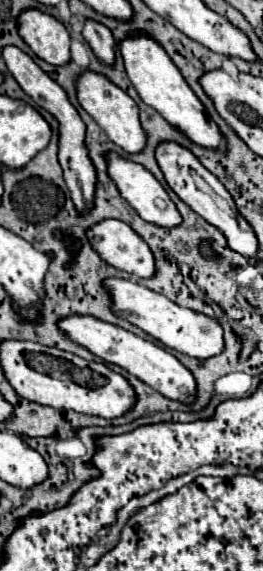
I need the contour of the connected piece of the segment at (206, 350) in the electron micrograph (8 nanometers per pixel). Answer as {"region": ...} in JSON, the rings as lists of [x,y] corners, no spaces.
{"region":[[[108,277],[102,281],[102,285],[104,285],[104,289],[108,289],[112,313],[130,321],[132,325],[140,327],[144,333],[152,335],[156,341],[176,349],[178,353],[186,353],[186,355],[198,357],[198,359],[206,359],[206,357],[218,355],[222,351],[222,327],[214,319],[194,313],[190,309],[178,307],[164,295],[154,293],[152,289],[148,289],[140,283],[134,283],[130,279]]]}

